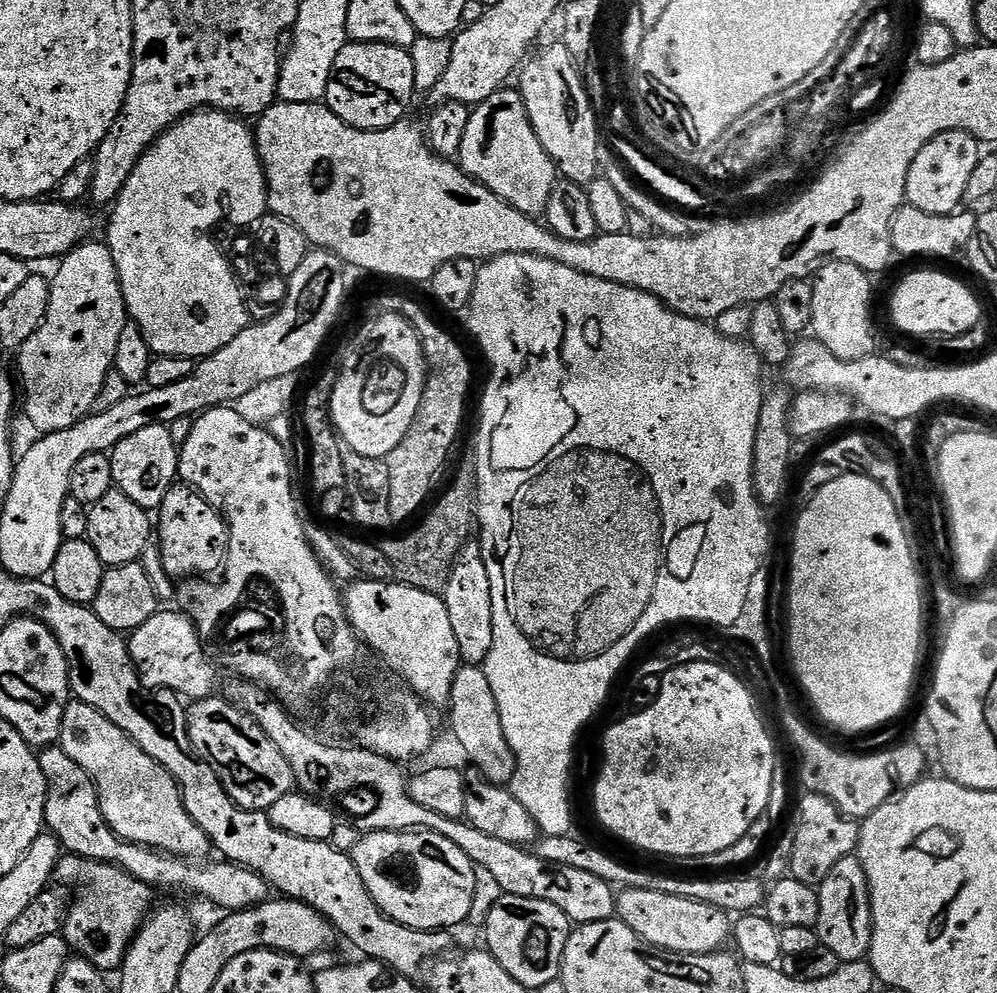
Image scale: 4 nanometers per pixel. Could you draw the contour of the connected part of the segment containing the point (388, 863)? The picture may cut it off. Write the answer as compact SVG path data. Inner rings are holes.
M417 830L414 832L369 832L365 831L357 845L350 853L354 866L358 866L358 874L362 874L362 882L366 882L366 890L374 898L377 906L394 922L402 926L410 926L414 930L452 930L455 924L464 924L470 914L470 906L474 906L474 870L476 865L450 842L450 838L442 838L437 832Z

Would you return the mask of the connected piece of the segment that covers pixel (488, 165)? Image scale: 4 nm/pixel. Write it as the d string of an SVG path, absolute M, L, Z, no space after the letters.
M505 86L472 108L458 157L460 169L479 184L485 184L514 210L536 218L546 210L548 195L556 185L554 162L542 150L538 134L526 114L526 106L515 87Z

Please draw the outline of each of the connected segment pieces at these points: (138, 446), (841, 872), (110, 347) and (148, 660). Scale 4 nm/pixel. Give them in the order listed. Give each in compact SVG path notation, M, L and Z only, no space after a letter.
M155 424L154 426L146 426L146 430L138 430L138 434L130 434L130 438L122 438L112 449L110 453L110 459L112 461L112 482L113 485L119 491L122 491L126 494L126 498L130 498L133 500L135 504L138 506L142 506L145 510L156 510L159 509L160 503L164 501L166 498L166 494L168 493L168 489L173 487L177 483L178 473L180 471L180 453L178 451L178 447L170 440L170 430L168 429L168 425L166 424Z
M855 855L842 858L828 877L818 886L820 909L815 929L826 950L834 950L842 962L862 960L867 957L872 941L872 907L868 897L868 879Z
M81 242L59 261L60 269L50 280L50 302L44 320L18 349L20 380L24 383L22 412L43 434L74 426L96 408L102 382L114 368L114 354L118 350L118 334L126 323L124 295L120 289L118 270L107 243Z
M157 610L127 637L132 664L147 688L166 688L189 701L207 700L216 688L218 668L200 644L200 636L191 620L179 610Z

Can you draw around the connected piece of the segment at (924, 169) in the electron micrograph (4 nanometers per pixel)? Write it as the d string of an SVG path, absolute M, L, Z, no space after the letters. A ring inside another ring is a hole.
M965 132L938 134L938 138L922 146L922 150L918 150L918 158L910 162L910 174L906 174L907 203L926 214L952 215L964 204L963 194L966 185L981 157L981 141L974 139L970 134Z

